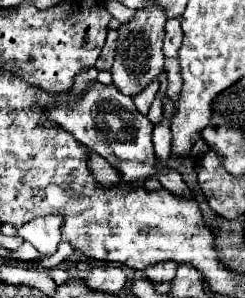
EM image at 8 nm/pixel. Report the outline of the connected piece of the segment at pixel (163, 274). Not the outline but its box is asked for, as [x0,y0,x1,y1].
[144,262,178,282]

